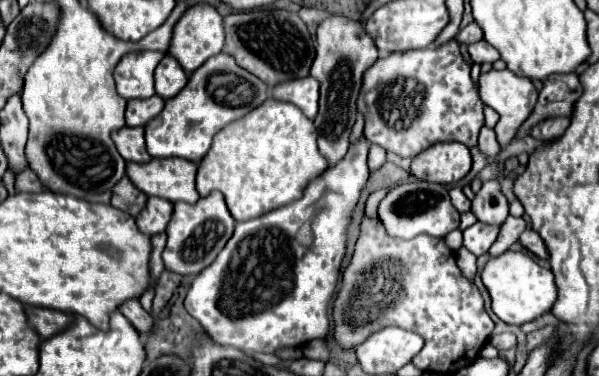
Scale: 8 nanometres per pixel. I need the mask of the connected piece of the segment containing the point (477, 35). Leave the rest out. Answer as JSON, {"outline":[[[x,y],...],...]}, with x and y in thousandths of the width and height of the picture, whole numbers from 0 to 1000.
{"outline":[[[785,59],[778,74],[771,74],[761,96],[765,112],[775,112],[775,117],[791,117],[798,106],[805,106],[808,90],[805,90],[805,74],[795,64],[795,59]]]}

